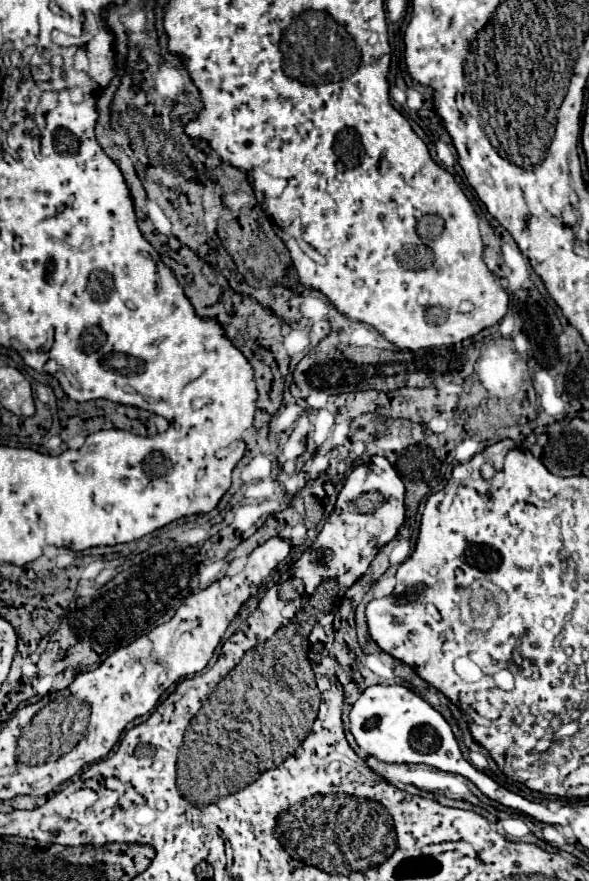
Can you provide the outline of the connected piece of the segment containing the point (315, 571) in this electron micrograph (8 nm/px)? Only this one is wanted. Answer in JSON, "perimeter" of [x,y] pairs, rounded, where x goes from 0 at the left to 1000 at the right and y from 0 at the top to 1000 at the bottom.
{"perimeter":[[[655,519],[635,521],[638,523],[611,528],[591,539],[550,600],[540,605],[530,621],[496,641],[496,653],[513,655],[520,673],[533,673],[550,657],[570,657],[574,675],[586,675],[621,650],[645,621],[666,614],[686,596],[689,553]]]}

